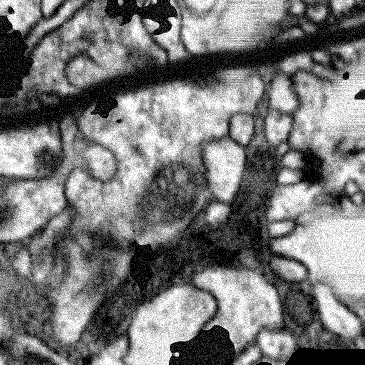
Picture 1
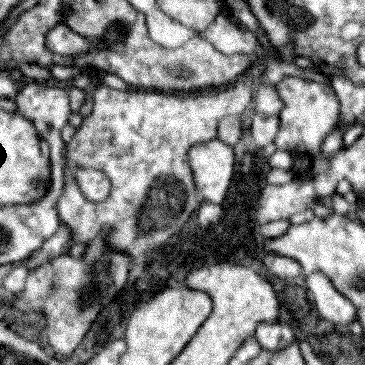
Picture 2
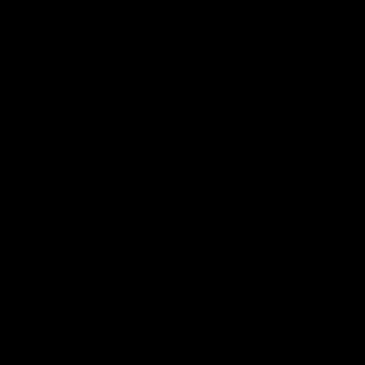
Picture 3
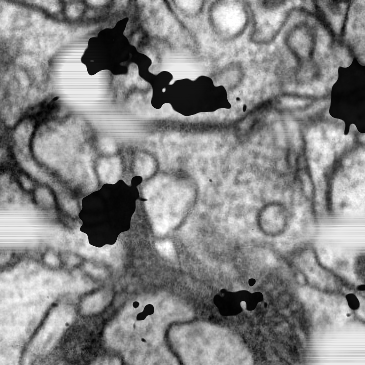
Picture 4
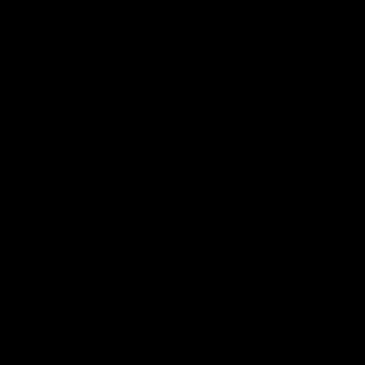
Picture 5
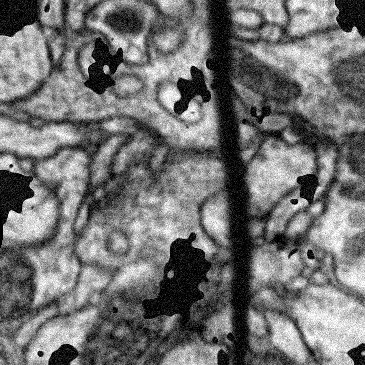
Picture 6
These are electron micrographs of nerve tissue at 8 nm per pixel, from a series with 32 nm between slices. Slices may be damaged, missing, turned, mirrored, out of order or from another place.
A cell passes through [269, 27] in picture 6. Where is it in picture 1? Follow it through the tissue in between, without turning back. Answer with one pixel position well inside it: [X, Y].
[316, 14]

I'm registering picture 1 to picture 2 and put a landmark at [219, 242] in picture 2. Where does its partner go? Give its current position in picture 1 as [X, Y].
[226, 241]

